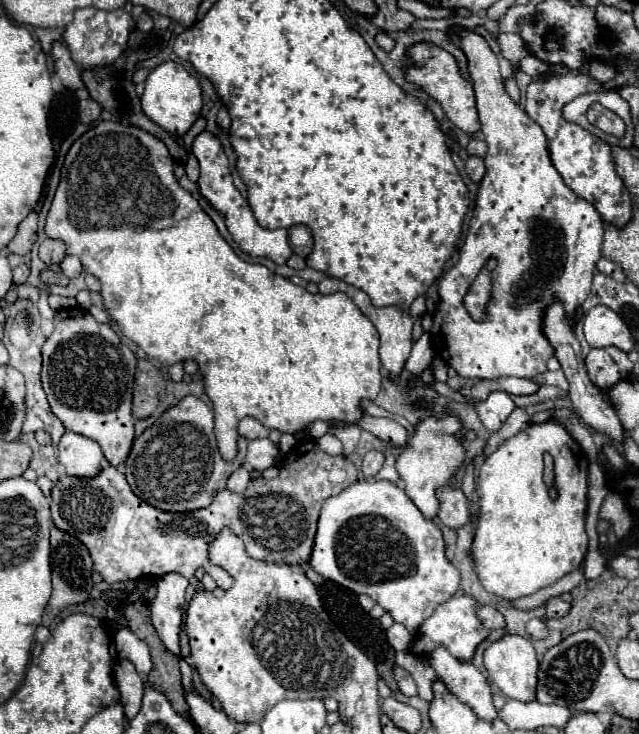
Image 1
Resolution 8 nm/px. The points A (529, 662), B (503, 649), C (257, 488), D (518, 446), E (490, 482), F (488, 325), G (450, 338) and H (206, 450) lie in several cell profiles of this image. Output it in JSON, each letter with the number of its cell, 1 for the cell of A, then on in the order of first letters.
{"A":1,"B":1,"C":2,"D":3,"E":3,"F":4,"G":4,"H":5}

